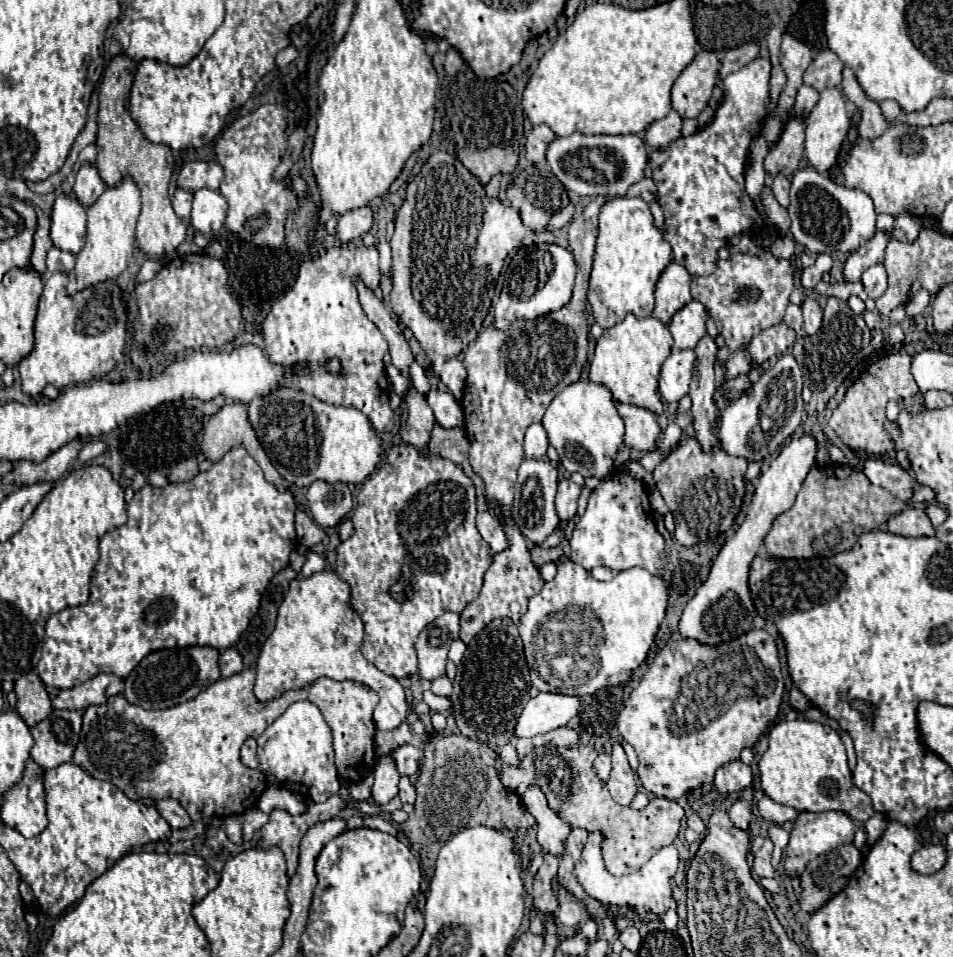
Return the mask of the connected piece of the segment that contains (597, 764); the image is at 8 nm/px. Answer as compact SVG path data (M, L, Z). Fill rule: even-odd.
M599 754L599 756L595 758L595 762L593 762L593 768L595 768L597 776L601 778L601 782L607 784L609 772L611 772L611 758L609 758L607 754Z

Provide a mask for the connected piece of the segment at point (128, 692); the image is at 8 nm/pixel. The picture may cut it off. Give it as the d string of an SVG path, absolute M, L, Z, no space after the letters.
M193 646L179 650L157 650L151 652L143 662L125 678L123 696L145 710L171 708L181 702L195 698L215 680L219 680L219 650L209 646Z

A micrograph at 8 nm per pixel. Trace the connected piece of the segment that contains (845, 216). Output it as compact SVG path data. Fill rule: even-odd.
M803 168L793 174L791 192L789 192L789 218L793 240L803 244L815 254L833 254L833 252L853 252L857 250L871 234L875 234L875 210L873 202L861 190L849 190L835 184L813 168Z

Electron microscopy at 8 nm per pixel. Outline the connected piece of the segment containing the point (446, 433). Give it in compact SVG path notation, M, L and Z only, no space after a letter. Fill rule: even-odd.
M435 422L433 430L431 430L431 438L429 438L429 452L443 456L451 462L455 462L457 466L463 468L463 472L473 478L473 484L477 488L477 494L485 496L485 484L483 480L473 472L471 464L469 464L469 442L465 436L463 428L443 428Z

